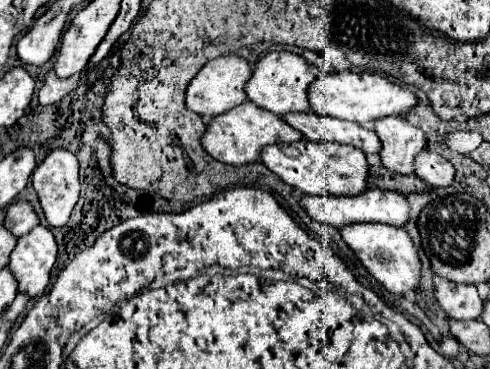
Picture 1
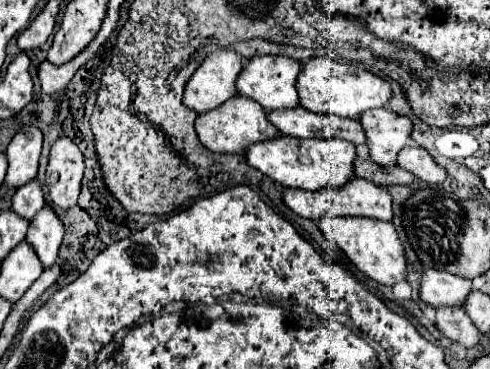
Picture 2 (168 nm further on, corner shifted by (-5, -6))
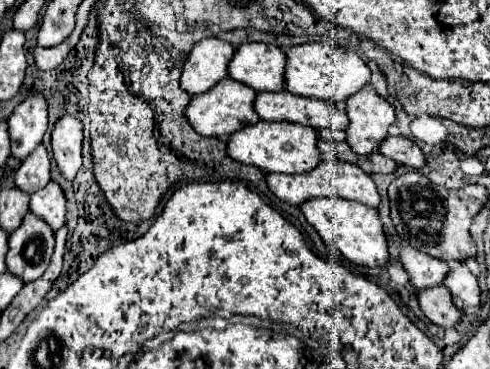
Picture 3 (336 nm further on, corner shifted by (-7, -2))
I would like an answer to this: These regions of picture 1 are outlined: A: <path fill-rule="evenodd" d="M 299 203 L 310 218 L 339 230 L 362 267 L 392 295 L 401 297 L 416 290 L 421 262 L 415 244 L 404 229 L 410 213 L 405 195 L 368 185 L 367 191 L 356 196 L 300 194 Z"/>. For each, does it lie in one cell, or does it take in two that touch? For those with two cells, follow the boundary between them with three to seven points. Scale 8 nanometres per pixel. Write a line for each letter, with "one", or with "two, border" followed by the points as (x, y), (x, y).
A: two, border (403, 227), (380, 222), (357, 222), (345, 224), (337, 229)

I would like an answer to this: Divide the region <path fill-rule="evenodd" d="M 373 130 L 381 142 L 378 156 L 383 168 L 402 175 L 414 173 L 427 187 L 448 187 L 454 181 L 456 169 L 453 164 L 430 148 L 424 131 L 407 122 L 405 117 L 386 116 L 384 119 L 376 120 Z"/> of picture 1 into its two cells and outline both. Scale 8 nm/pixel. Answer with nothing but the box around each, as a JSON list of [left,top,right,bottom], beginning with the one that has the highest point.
[[373,116,429,175],[414,147,455,187]]

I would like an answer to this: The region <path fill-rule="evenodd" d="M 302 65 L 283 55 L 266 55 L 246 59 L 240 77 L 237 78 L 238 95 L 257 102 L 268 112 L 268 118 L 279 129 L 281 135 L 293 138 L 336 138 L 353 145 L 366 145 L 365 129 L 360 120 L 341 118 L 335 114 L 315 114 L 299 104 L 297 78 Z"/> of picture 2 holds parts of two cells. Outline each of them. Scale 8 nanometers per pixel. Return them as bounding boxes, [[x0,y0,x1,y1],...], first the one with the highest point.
[[236,55,301,113],[269,106,366,145]]

